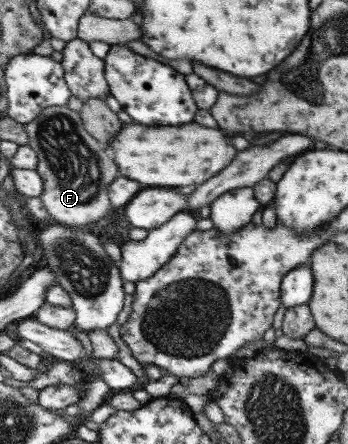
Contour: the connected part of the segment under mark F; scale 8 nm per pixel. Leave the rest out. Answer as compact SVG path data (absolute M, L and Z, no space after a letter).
M65 106L44 108L23 127L27 145L37 157L35 172L43 182L39 196L43 209L54 223L90 230L111 207L106 188L116 176L116 166L106 156L106 146L84 130L79 113Z

